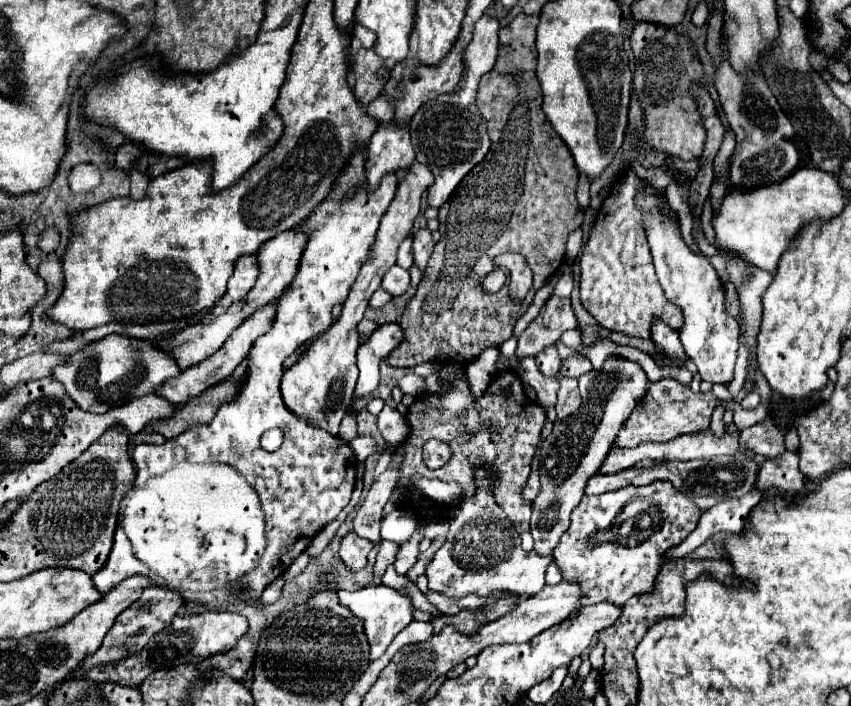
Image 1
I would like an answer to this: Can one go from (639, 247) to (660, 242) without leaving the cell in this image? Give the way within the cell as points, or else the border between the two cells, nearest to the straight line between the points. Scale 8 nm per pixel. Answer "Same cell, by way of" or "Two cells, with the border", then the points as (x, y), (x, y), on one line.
Two cells, with the border (651, 194), (641, 194), (638, 197), (637, 204), (644, 211), (644, 227), (648, 236), (652, 261), (659, 284), (667, 300), (681, 309), (684, 318)

